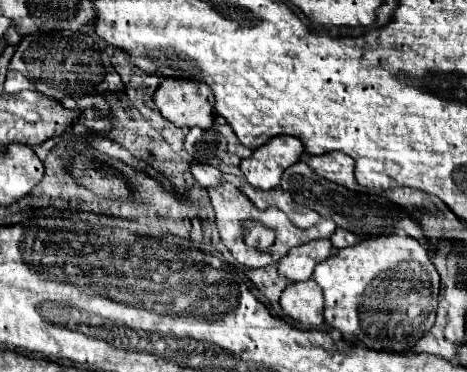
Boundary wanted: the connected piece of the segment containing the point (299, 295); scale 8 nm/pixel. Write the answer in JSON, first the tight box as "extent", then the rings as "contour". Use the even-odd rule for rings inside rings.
{"extent":[279,282,323,326],"contour":[[[293,282],[289,284],[279,304],[287,316],[301,322],[303,326],[321,326],[323,324],[323,294],[317,286],[317,282]]]}

